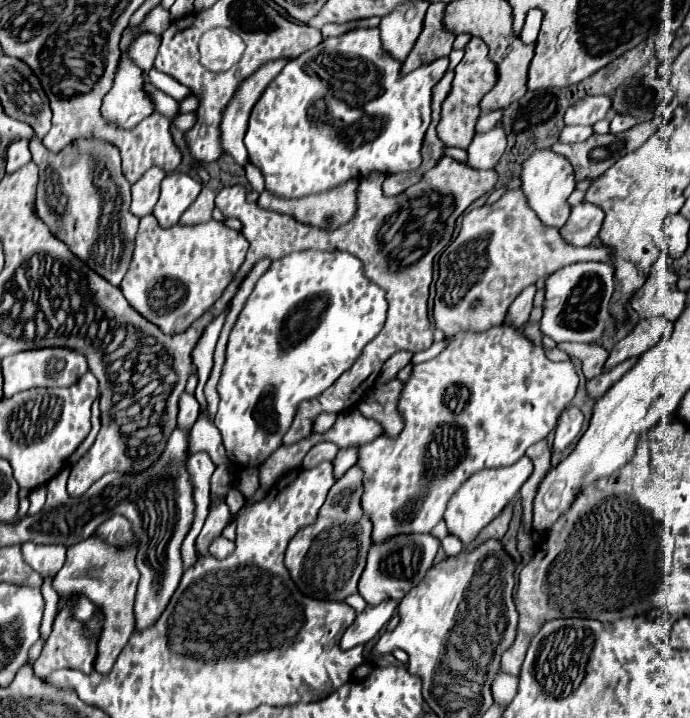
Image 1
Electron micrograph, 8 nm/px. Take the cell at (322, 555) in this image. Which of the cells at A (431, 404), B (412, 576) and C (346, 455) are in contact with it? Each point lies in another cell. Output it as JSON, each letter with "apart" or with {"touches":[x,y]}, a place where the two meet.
{"A":{"touches":[361,506]},"B":{"touches":[364,566]},"C":{"touches":[345,472]}}

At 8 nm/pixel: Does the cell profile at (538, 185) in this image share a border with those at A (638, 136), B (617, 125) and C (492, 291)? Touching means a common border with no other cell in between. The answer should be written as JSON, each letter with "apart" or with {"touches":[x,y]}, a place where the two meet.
{"A":{"touches":[567,161]},"B":"apart","C":{"touches":[535,212]}}

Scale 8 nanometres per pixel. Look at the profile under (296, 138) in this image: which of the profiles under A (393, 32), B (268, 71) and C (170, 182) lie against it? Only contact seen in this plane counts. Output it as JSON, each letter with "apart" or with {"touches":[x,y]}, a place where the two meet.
{"A":{"touches":[385,50]},"B":{"touches":[252,109]},"C":"apart"}

